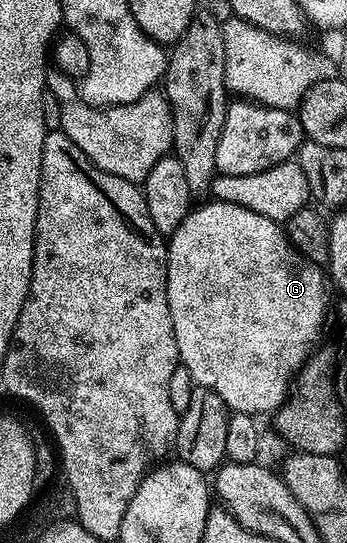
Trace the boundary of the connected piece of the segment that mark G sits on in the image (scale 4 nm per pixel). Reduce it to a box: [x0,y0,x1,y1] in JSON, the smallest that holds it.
[167,199,329,414]

